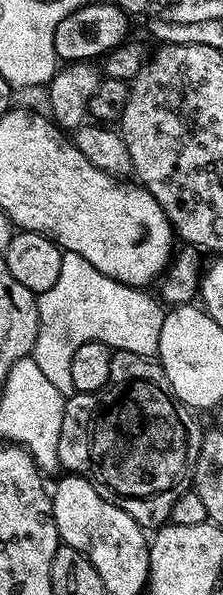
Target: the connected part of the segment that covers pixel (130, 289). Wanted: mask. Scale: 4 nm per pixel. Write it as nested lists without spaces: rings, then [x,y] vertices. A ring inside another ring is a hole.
[[[62,252],[55,287],[37,297],[37,338],[31,354],[33,361],[39,363],[39,371],[43,371],[55,391],[69,395],[74,392],[71,358],[83,343],[98,341],[114,351],[156,358],[166,310],[154,294],[153,297],[144,288],[124,285],[122,281],[103,275],[103,271],[91,267],[83,255]]]

